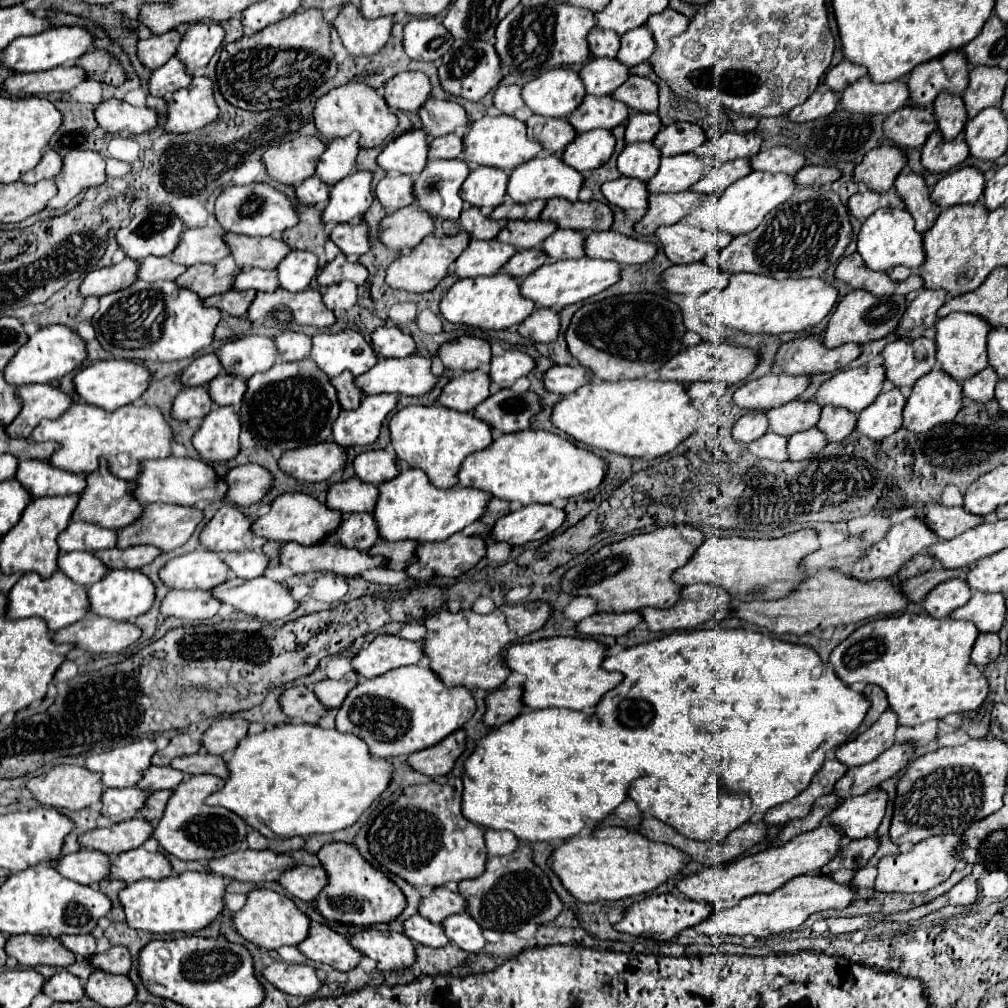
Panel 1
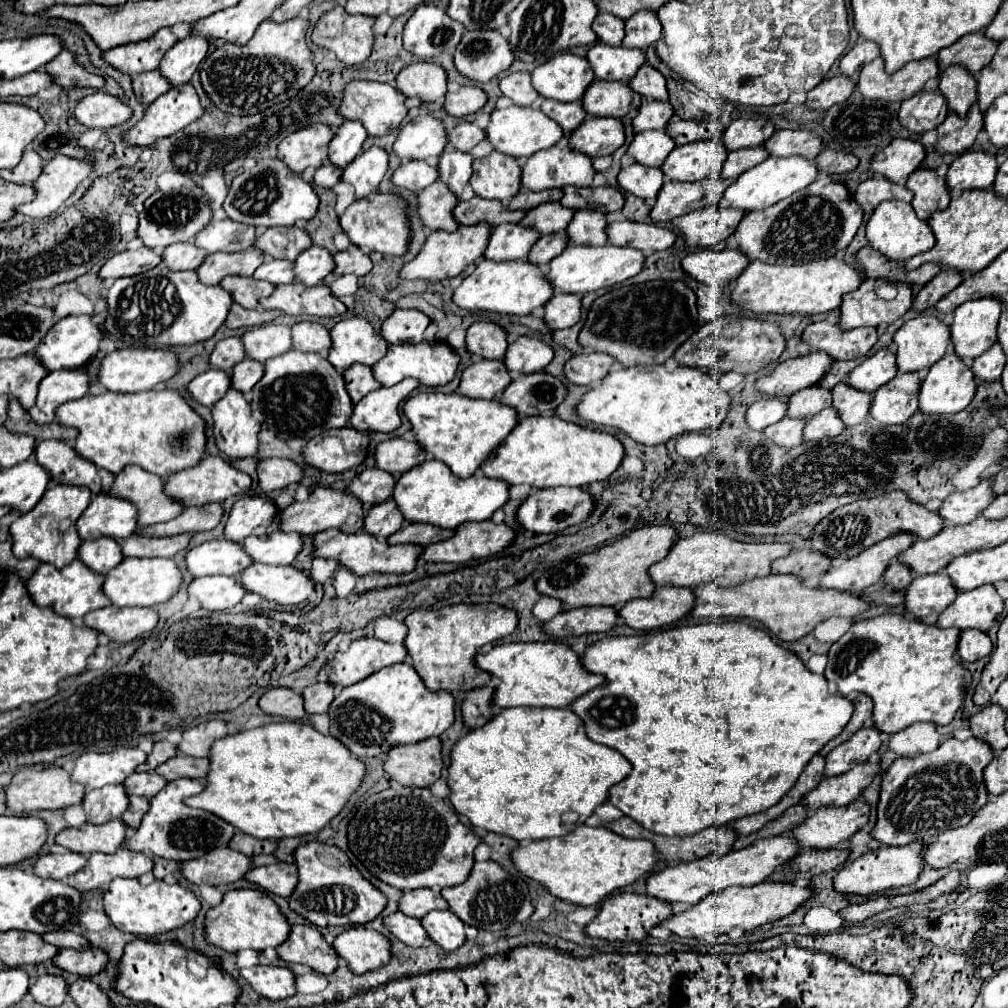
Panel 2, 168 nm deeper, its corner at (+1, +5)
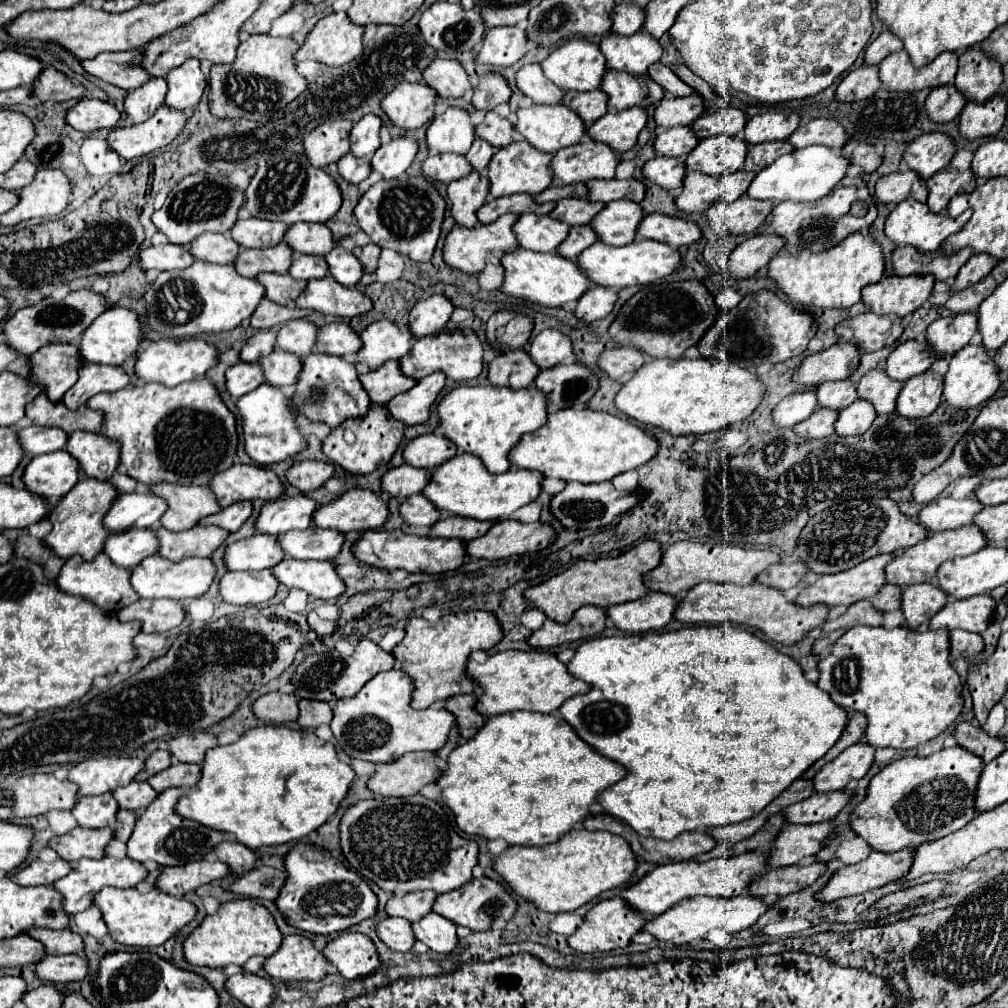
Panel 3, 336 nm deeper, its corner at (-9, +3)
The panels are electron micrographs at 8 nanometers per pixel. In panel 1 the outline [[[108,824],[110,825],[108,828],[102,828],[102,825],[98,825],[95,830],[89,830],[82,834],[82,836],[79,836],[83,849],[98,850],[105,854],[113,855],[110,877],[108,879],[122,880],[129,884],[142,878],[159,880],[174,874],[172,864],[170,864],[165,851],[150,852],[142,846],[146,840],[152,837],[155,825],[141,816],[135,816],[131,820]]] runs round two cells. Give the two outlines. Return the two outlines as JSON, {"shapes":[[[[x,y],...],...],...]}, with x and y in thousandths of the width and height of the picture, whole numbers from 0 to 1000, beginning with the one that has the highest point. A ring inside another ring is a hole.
{"shapes":[[[[140,810],[116,816],[107,816],[107,821],[97,818],[94,823],[78,829],[82,842],[92,842],[104,847],[117,848],[133,843],[145,835],[154,823],[154,818]]],[[[139,839],[112,848],[107,872],[121,873],[128,877],[141,871],[158,873],[172,867],[171,857],[164,844],[149,845]]]]}

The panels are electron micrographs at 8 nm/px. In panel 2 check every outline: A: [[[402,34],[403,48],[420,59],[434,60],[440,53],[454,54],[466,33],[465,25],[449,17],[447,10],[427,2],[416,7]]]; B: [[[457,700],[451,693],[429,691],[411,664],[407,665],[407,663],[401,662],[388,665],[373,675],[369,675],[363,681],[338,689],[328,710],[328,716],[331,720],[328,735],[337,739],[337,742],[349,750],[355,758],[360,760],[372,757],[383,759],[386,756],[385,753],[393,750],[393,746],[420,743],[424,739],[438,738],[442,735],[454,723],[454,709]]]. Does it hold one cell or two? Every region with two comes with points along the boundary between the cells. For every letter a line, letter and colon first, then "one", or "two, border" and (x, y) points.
A: one
B: one

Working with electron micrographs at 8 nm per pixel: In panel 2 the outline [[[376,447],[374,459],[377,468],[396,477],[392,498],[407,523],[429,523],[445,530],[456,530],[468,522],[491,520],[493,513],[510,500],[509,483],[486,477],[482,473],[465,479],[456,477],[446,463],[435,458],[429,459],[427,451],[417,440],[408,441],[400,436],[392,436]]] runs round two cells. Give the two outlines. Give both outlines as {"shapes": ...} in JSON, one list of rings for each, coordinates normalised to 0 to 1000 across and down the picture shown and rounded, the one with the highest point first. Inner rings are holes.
{"shapes":[[[[397,433],[386,434],[373,442],[373,462],[395,474],[410,463],[425,456],[425,450],[414,437],[402,437]]],[[[427,454],[393,474],[389,494],[404,519],[426,519],[441,526],[452,526],[464,518],[487,516],[489,509],[506,496],[506,481],[478,469],[461,475],[452,473],[442,459]]]]}

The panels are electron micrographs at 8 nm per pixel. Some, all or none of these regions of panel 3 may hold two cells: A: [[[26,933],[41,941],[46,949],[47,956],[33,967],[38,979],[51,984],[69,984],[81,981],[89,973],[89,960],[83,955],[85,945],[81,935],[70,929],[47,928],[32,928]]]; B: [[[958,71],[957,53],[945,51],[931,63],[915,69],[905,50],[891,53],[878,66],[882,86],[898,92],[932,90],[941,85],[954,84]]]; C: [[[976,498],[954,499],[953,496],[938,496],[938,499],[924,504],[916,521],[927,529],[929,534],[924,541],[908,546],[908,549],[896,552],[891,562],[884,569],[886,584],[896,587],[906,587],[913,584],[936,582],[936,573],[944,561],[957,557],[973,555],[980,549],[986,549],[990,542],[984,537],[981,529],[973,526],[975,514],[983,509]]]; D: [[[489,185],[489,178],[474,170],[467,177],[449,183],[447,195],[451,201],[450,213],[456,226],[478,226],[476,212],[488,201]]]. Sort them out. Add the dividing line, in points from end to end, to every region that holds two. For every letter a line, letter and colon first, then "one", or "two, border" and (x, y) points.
A: two, border (82, 954), (64, 954), (47, 955)
B: one
C: two, border (972, 524), (950, 529), (929, 533)
D: one

